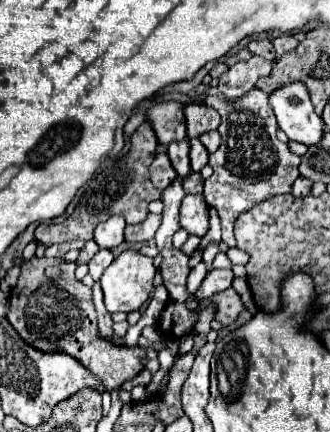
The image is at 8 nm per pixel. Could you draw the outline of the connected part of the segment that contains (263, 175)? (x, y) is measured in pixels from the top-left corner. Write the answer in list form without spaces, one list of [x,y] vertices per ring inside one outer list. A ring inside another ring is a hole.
[[[208,89],[208,95],[202,97],[202,103],[208,107],[214,107],[222,123],[218,127],[222,135],[222,143],[216,153],[210,155],[210,167],[214,169],[214,175],[204,181],[204,199],[208,205],[218,209],[218,215],[222,219],[222,241],[228,243],[228,247],[234,247],[234,235],[232,227],[240,213],[252,209],[256,203],[280,195],[290,193],[292,183],[298,179],[298,165],[300,157],[294,155],[286,143],[278,141],[276,131],[276,117],[268,105],[268,95],[260,89],[250,89],[240,99],[226,99],[218,89]]]

